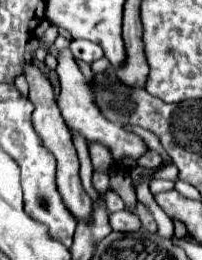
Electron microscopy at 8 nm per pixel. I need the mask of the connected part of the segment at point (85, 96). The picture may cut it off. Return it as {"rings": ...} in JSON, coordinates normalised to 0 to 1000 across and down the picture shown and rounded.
{"rings":[[[342,185],[302,192],[282,231],[292,231],[282,285],[292,285],[292,308],[302,308],[302,362],[292,362],[282,400],[292,400],[292,415],[302,415],[302,438],[312,438],[312,462],[332,469],[332,485],[342,485],[351,500],[401,508],[401,515],[431,531],[431,546],[460,546],[460,538],[470,538],[470,546],[500,546],[500,554],[540,562],[569,615],[589,615],[589,608],[609,608],[609,600],[649,600],[649,608],[678,615],[698,592],[718,592],[718,585],[728,585],[728,554],[718,554],[678,515],[619,508],[589,477],[540,469],[540,462],[500,438],[500,423],[490,423],[480,400],[470,400],[460,346],[450,346],[450,331],[431,323],[411,277],[391,269],[381,238],[361,231],[351,192],[342,192]]]}

